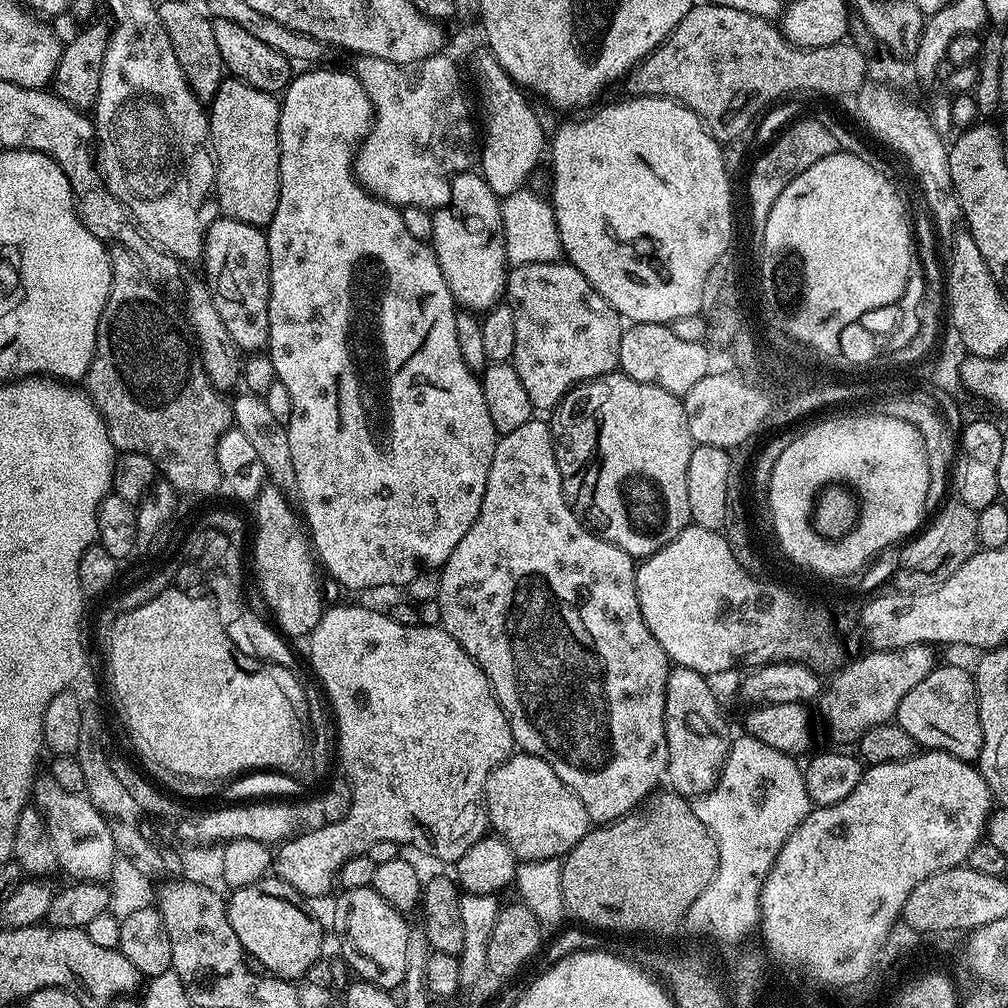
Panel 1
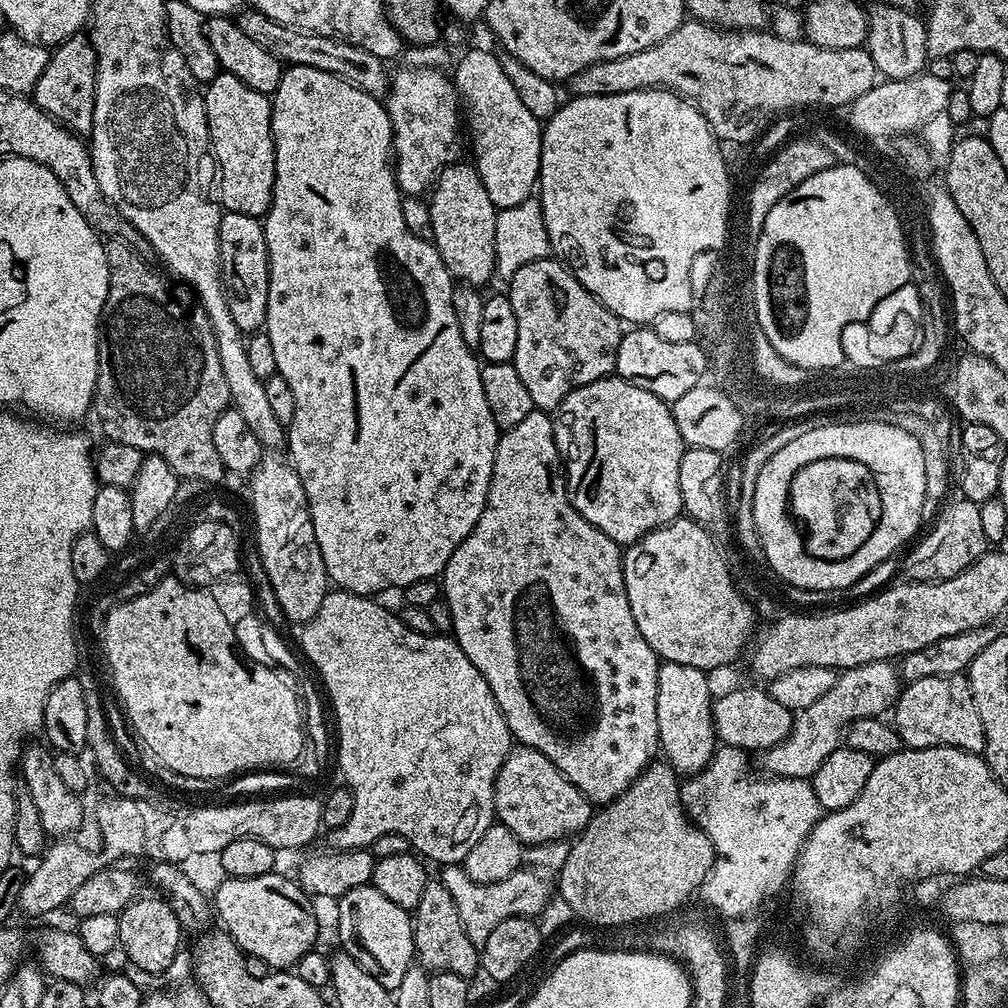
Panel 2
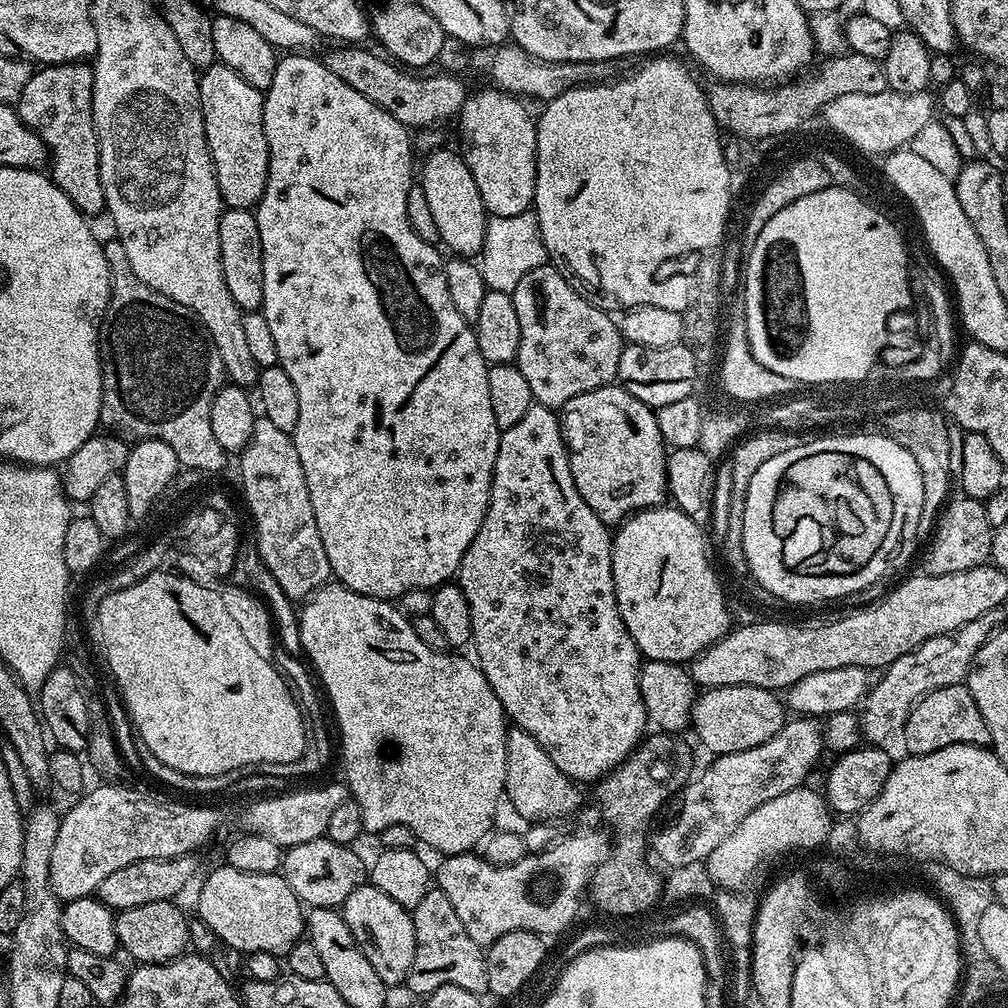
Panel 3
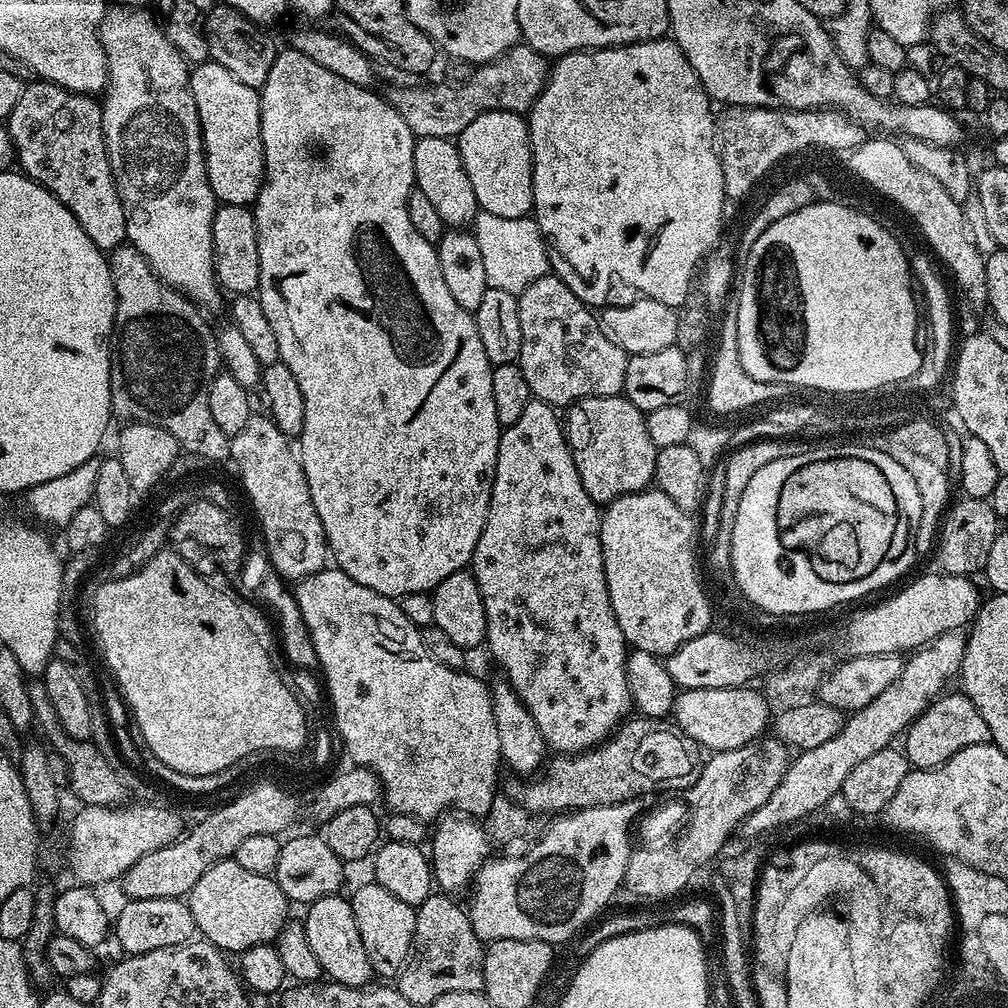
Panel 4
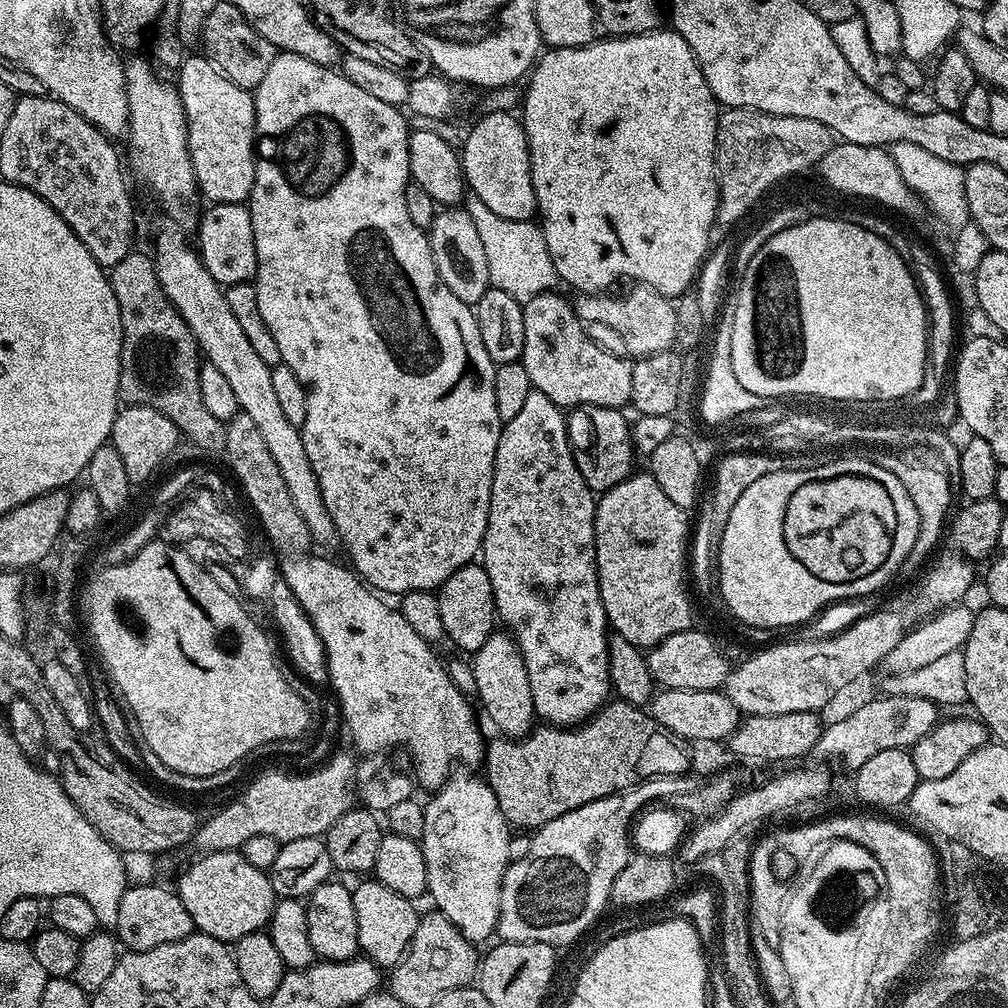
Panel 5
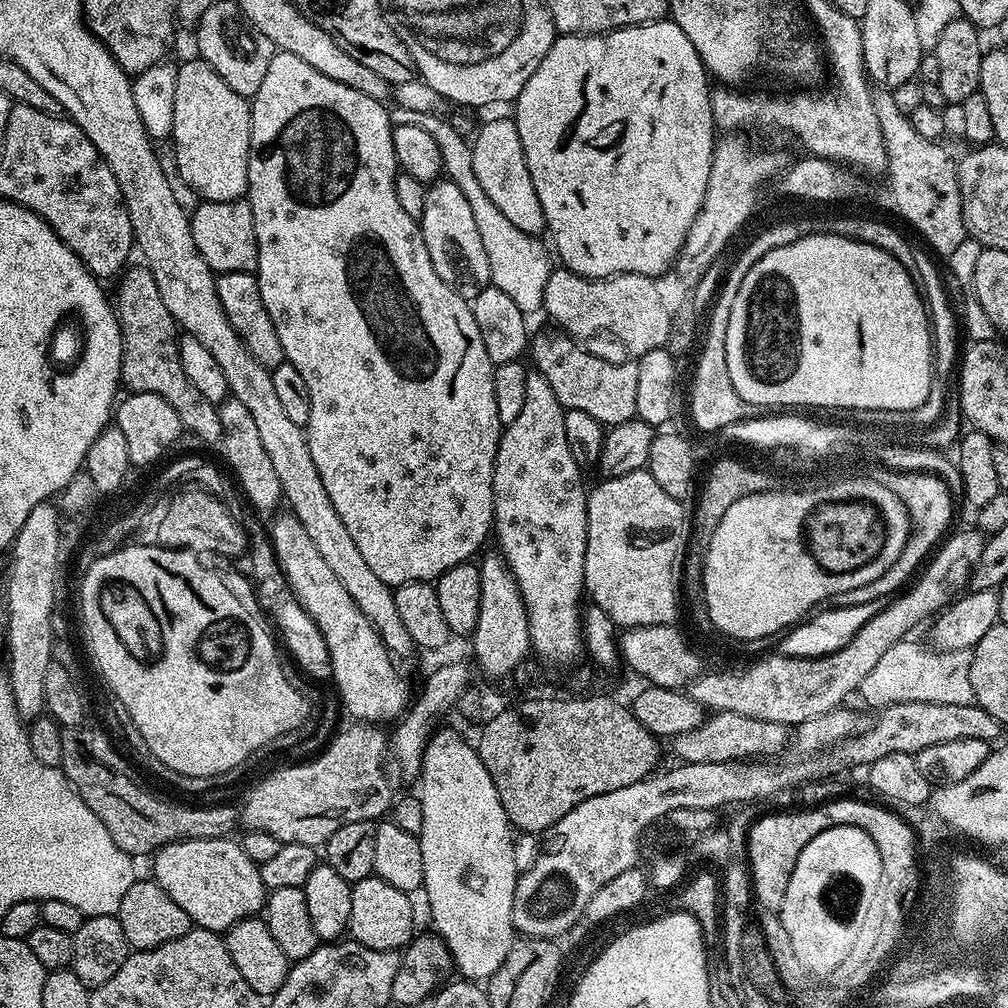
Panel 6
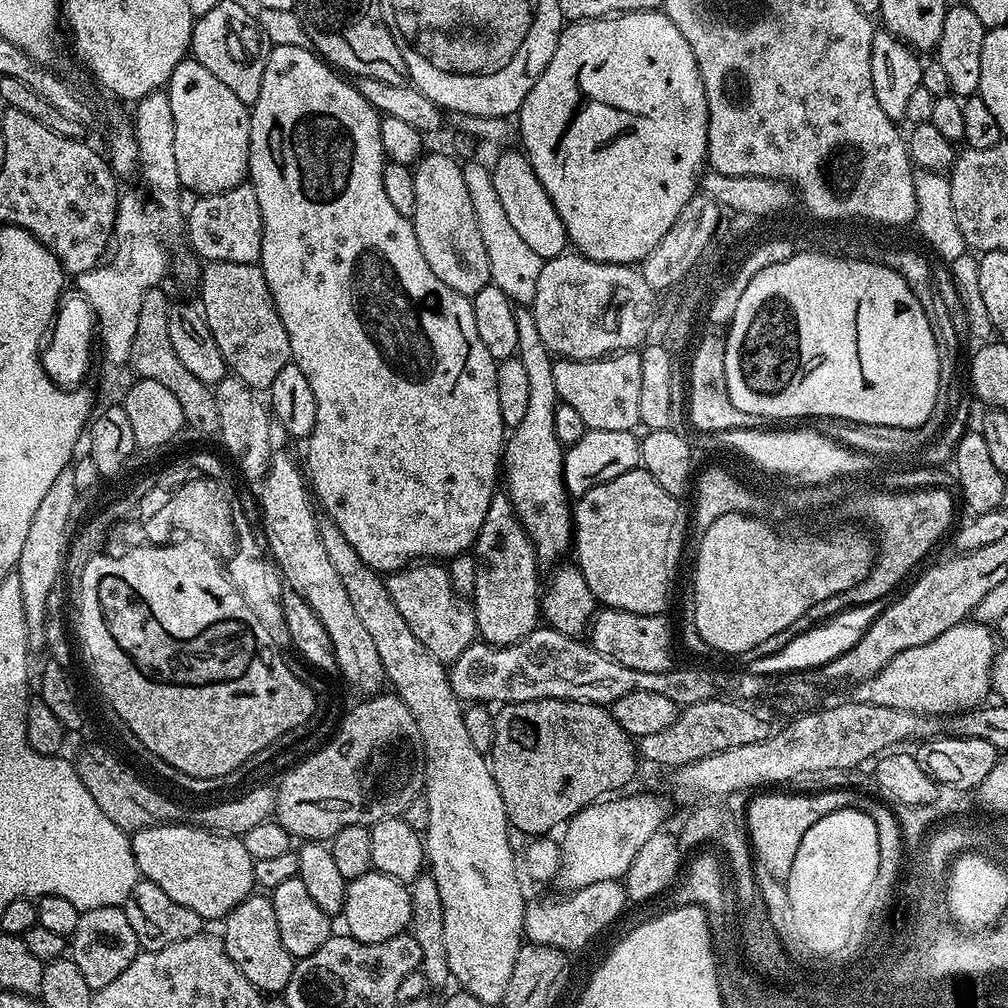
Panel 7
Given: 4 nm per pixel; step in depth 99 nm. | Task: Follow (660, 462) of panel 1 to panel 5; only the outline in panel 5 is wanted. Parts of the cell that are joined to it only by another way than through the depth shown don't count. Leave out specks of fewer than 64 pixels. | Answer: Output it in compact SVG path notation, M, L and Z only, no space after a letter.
M584 404L581 408L571 409L567 413L568 421L568 440L572 444L572 453L574 462L586 482L586 486L591 488L593 493L603 494L609 492L614 486L618 486L623 480L627 480L633 475L632 456L634 449L632 447L632 429L630 427L629 417L624 417L625 413L619 408L607 408L606 406L594 406L593 404Z

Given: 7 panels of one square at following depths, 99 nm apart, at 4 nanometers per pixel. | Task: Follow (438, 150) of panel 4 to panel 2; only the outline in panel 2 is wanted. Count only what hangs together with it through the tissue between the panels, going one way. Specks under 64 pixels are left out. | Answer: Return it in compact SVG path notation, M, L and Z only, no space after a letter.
M468 162L446 165L431 189L428 209L434 226L431 241L451 276L460 284L473 286L484 286L488 279L493 279L496 270L494 226L498 210L494 202L490 202L490 194L486 194L486 186L482 186L475 167Z

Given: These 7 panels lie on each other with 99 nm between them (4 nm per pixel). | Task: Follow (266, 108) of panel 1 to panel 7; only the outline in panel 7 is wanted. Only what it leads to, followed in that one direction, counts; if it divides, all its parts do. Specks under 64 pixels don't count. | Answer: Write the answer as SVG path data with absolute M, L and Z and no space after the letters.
M191 58L174 66L174 74L167 82L166 91L170 98L170 114L174 118L174 162L178 162L181 189L188 191L189 188L196 192L197 197L213 196L245 183L252 121L249 105L241 102L223 82L218 82L206 66Z

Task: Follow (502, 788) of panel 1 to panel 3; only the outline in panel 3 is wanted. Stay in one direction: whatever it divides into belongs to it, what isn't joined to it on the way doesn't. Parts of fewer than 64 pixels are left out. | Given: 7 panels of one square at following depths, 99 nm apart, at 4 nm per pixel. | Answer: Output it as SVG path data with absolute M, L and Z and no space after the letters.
M515 726L509 727L506 738L506 766L508 767L504 783L506 800L507 803L512 803L513 810L524 819L524 822L568 818L564 816L570 815L579 806L580 792L576 789L579 787L569 780L566 774L562 774L558 770L558 766L554 766L554 762L550 762L550 754L546 754L546 750L542 750L542 746L538 746L536 739L530 734L526 734L526 730Z

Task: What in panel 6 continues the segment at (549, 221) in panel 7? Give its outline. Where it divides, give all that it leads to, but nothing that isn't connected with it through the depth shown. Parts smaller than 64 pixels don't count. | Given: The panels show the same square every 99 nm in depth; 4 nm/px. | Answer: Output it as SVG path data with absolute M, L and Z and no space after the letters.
M515 119L488 120L476 132L476 140L471 141L472 169L474 178L490 202L498 206L498 211L526 234L539 237L545 231L542 202L538 202L538 190L534 190L534 181L530 179L530 170L526 166L526 154L522 150L522 138L518 138L518 126Z

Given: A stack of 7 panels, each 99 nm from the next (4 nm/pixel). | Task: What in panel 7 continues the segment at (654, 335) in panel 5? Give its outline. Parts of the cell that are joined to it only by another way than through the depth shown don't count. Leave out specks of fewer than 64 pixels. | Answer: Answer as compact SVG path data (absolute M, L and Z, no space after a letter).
M568 250L563 256L544 261L542 274L538 274L538 290L534 290L530 307L534 323L538 325L538 335L542 342L546 342L553 357L561 360L599 360L609 354L639 349L649 339L648 331L656 320L656 298L658 292L635 267L603 264Z

